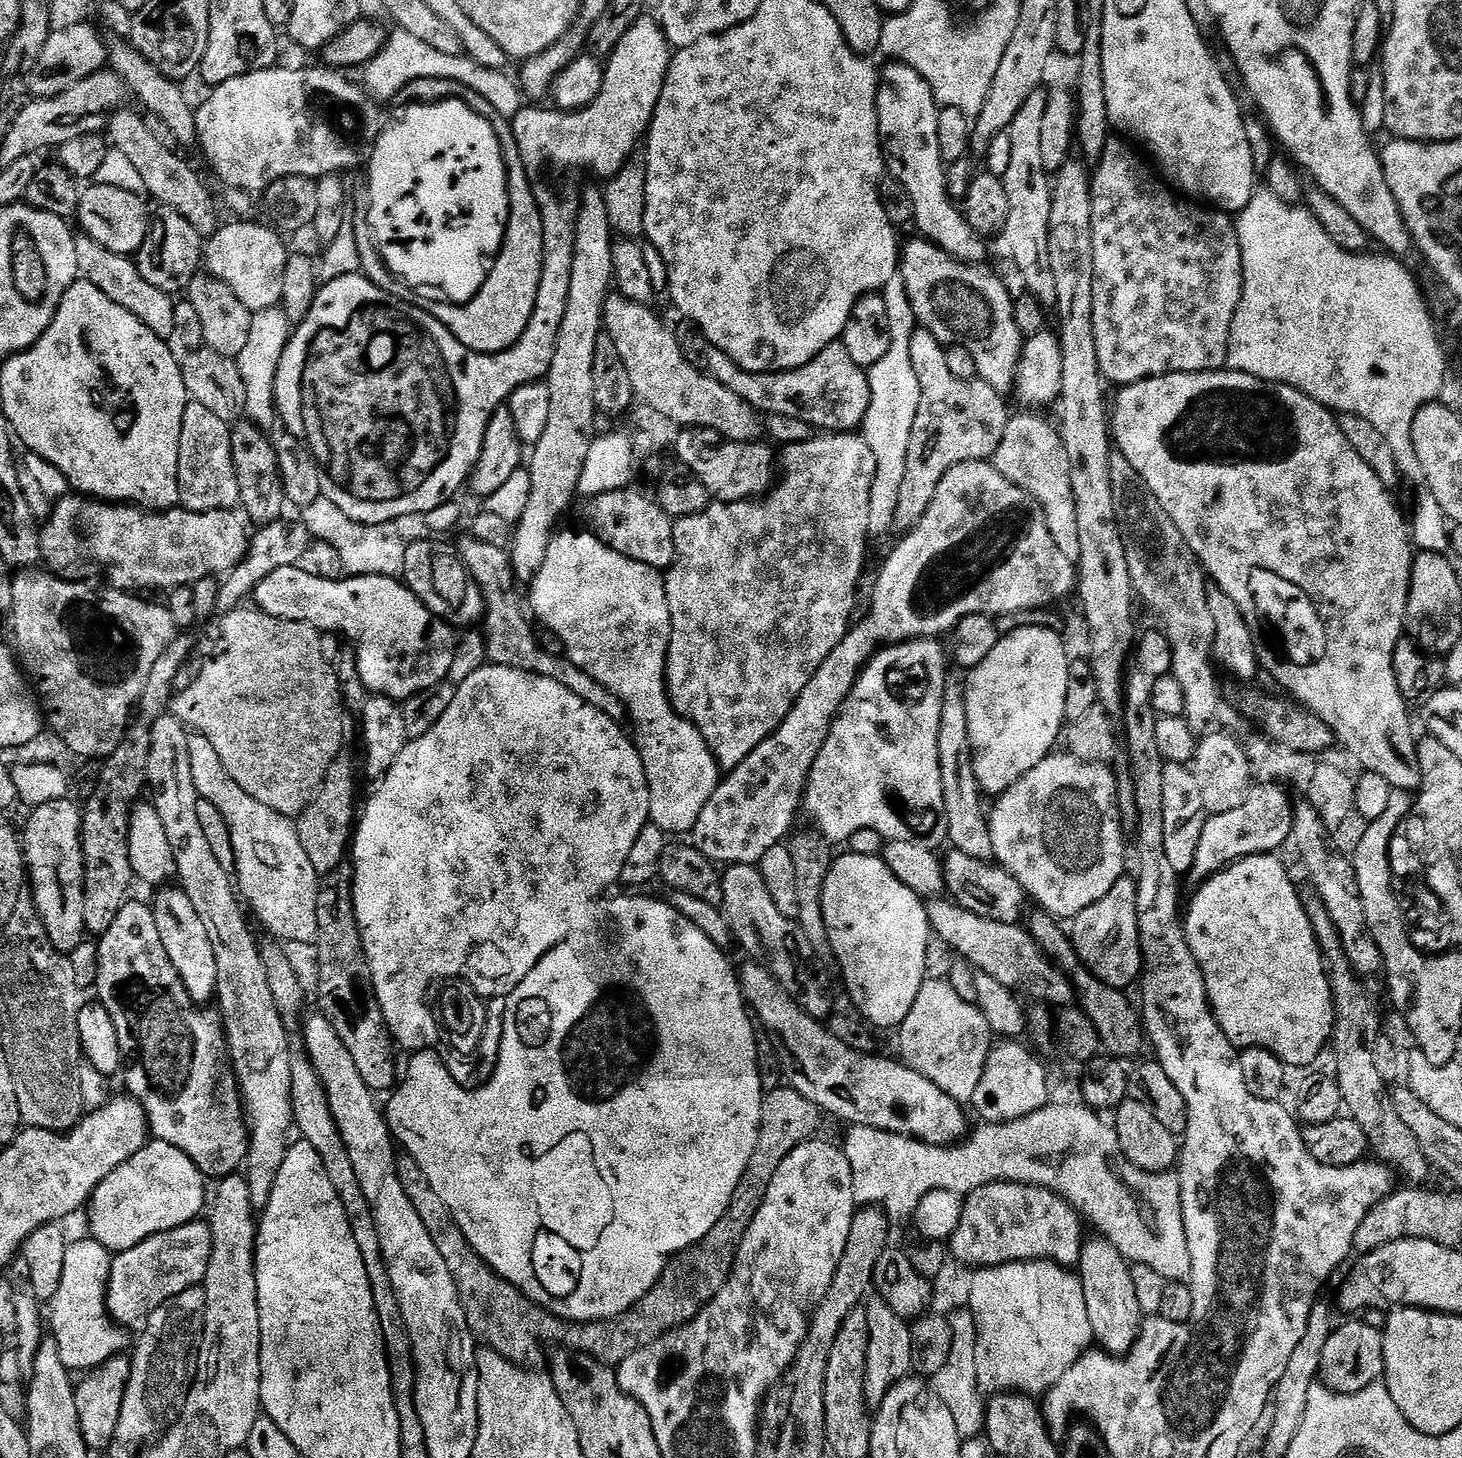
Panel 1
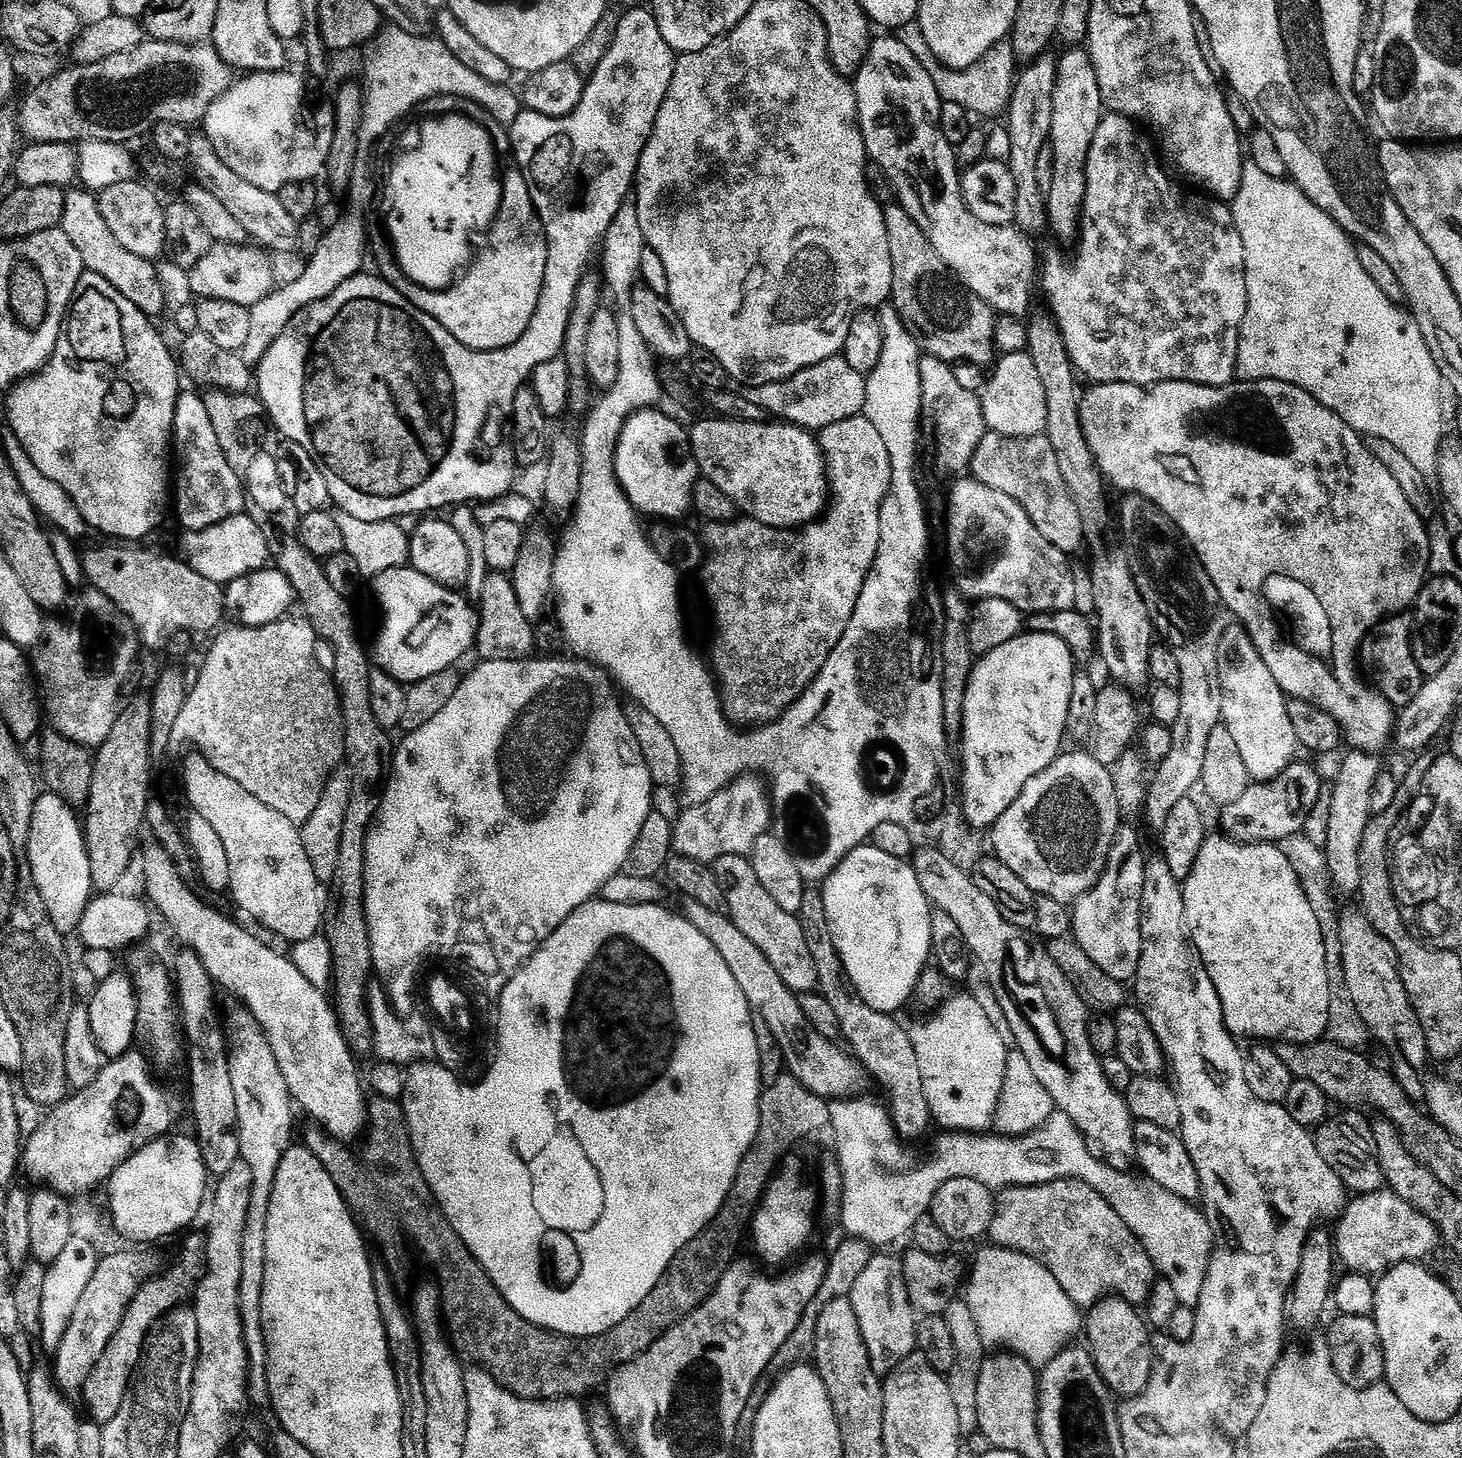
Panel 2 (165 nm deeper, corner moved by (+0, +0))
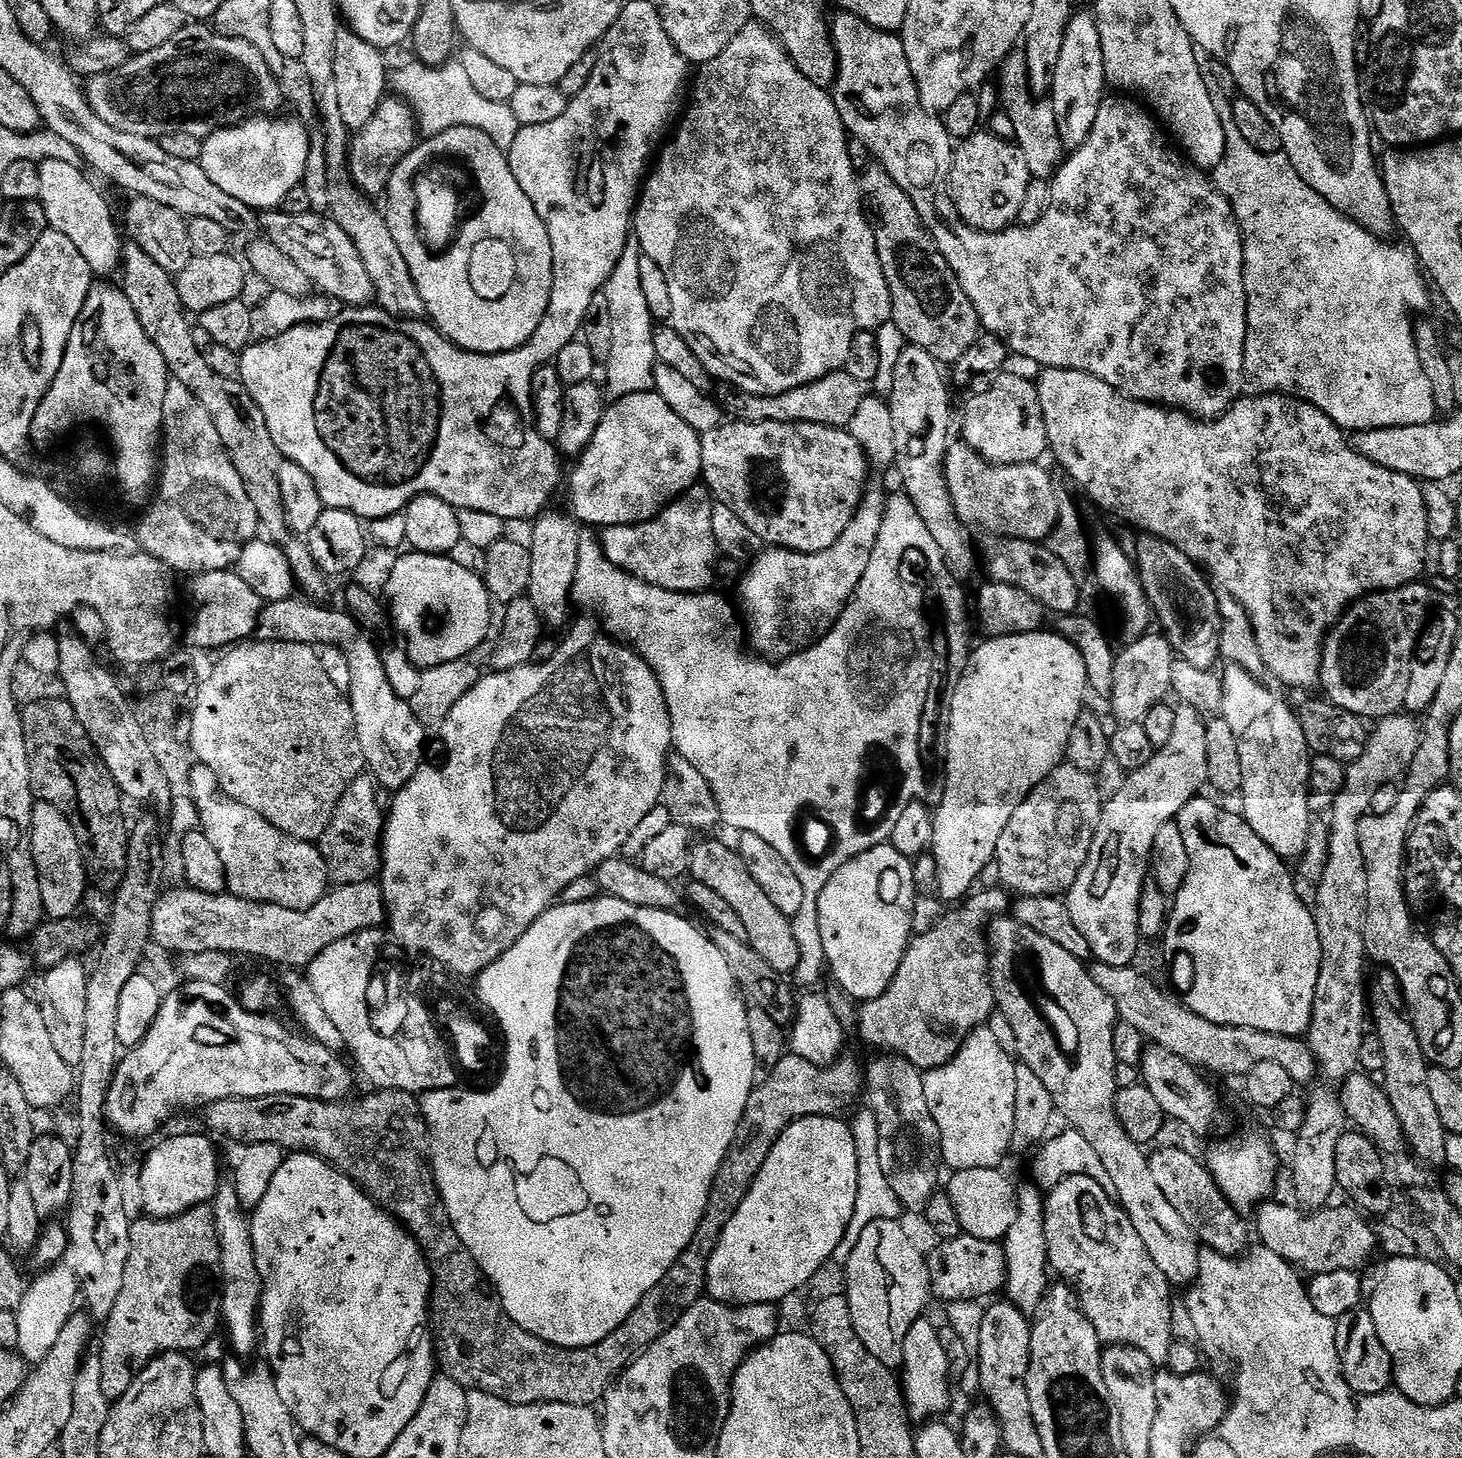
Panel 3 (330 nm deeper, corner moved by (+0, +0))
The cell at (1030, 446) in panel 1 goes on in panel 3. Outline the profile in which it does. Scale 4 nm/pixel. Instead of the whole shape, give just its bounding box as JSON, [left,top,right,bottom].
[944,442,1060,541]

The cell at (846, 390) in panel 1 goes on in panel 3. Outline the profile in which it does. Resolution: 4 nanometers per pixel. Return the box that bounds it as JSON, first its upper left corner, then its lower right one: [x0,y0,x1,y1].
[718,370,866,429]

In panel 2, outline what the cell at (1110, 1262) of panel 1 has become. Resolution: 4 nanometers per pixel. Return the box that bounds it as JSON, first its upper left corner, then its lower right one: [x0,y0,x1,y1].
[1086,1298,1154,1398]

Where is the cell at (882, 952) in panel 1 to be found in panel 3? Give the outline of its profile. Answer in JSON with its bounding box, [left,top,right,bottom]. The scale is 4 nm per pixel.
[818,842,918,1002]

